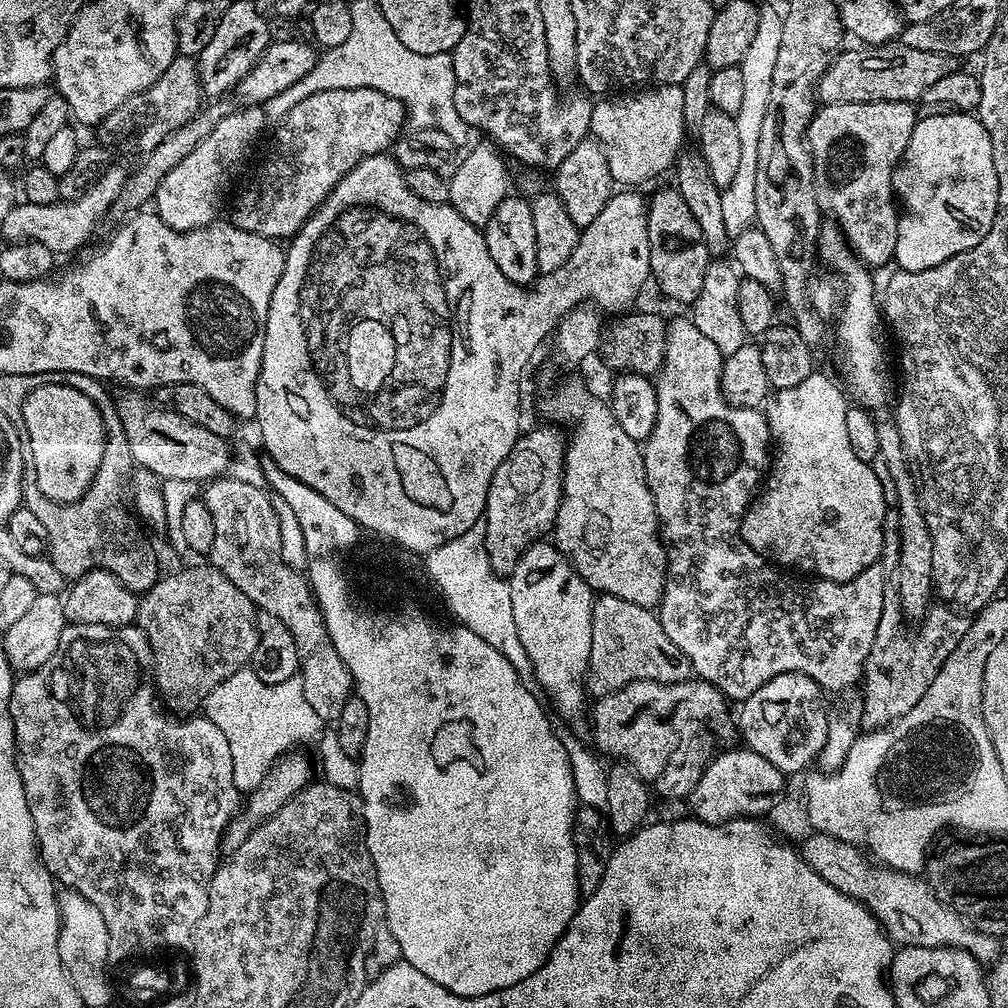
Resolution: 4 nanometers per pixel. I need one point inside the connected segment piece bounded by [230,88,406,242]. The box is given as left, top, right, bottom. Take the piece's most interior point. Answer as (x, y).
(325, 136)

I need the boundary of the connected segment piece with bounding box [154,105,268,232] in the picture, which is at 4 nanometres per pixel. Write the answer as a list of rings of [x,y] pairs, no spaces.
[[[259,105],[233,109],[222,118],[210,132],[210,137],[204,138],[186,158],[182,158],[182,162],[178,162],[178,166],[174,166],[174,170],[170,170],[170,174],[166,174],[166,178],[162,178],[154,197],[154,211],[160,220],[179,232],[189,232],[213,223],[250,143],[267,124],[267,116]]]

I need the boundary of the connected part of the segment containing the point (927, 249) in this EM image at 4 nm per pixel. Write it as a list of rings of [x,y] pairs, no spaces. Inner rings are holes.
[[[951,110],[936,115],[940,116],[921,115],[917,119],[914,134],[910,134],[904,156],[892,175],[892,190],[902,209],[896,221],[894,257],[895,267],[901,272],[930,270],[930,266],[938,266],[946,262],[946,258],[954,258],[954,254],[962,254],[978,246],[994,222],[998,202],[998,174],[994,174],[990,134],[975,115]]]

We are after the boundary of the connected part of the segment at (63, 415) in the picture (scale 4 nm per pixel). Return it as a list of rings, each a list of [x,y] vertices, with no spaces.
[[[46,383],[27,396],[20,420],[39,493],[53,503],[80,500],[100,469],[105,448],[104,423],[94,402],[73,387]]]

